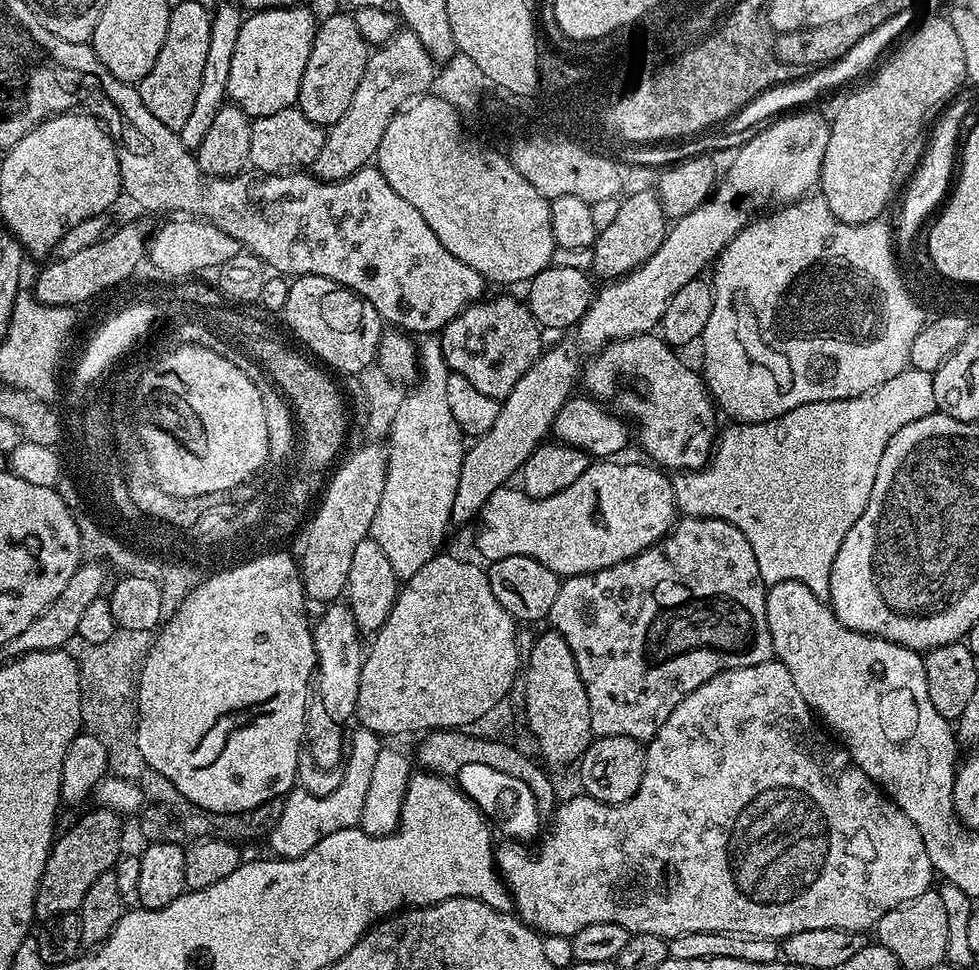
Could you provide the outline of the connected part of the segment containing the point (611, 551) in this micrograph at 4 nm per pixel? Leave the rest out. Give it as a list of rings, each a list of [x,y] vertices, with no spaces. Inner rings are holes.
[[[620,462],[589,463],[578,482],[570,482],[566,490],[541,500],[527,496],[519,487],[505,486],[494,490],[494,494],[478,513],[480,529],[476,532],[477,550],[488,562],[511,556],[534,558],[542,562],[542,566],[554,570],[561,578],[597,572],[645,552],[652,544],[657,544],[668,535],[678,519],[676,489],[673,481],[667,480],[664,477],[667,475],[651,463],[616,463]]]

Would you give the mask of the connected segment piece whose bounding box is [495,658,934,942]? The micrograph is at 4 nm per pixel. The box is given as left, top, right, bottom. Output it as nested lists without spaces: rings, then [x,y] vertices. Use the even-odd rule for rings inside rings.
[[[775,658],[758,662],[758,666],[719,672],[710,678],[710,682],[682,698],[670,718],[662,722],[654,739],[647,741],[642,786],[638,786],[634,798],[621,804],[604,804],[593,796],[579,795],[570,797],[557,810],[552,829],[543,833],[544,841],[533,852],[520,842],[506,842],[508,844],[495,849],[496,870],[512,896],[515,915],[545,937],[560,935],[570,938],[582,930],[582,926],[590,926],[590,922],[614,922],[630,934],[658,934],[665,938],[699,932],[730,932],[737,936],[757,936],[780,942],[785,936],[798,934],[798,930],[837,928],[867,933],[875,929],[882,914],[918,898],[933,887],[930,854],[926,854],[918,826],[914,826],[914,822],[902,814],[900,807],[885,796],[884,789],[852,761],[848,749],[821,727],[806,698],[798,694],[798,686],[794,686],[790,670]]]

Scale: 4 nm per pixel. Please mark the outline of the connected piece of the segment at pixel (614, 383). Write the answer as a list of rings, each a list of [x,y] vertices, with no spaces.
[[[641,334],[638,336],[627,336],[625,340],[613,340],[612,343],[607,344],[599,352],[591,357],[592,360],[582,368],[582,384],[585,384],[587,395],[599,402],[599,404],[607,406],[615,415],[623,418],[625,421],[631,422],[634,425],[634,440],[640,443],[640,448],[645,452],[647,459],[653,465],[659,466],[661,469],[669,470],[673,468],[673,473],[683,474],[685,472],[699,472],[705,464],[709,463],[710,457],[714,451],[714,445],[718,439],[718,427],[716,428],[716,416],[718,417],[718,408],[712,399],[712,393],[708,391],[708,385],[705,377],[699,371],[696,372],[688,364],[683,364],[676,356],[671,344],[668,344],[656,334]]]

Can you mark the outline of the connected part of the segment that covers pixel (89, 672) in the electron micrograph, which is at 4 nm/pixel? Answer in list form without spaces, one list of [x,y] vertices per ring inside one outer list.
[[[117,630],[107,642],[87,645],[84,660],[82,656],[82,684],[86,689],[86,699],[80,705],[83,731],[105,747],[109,773],[133,782],[146,770],[137,744],[136,684],[153,639],[152,632]]]

